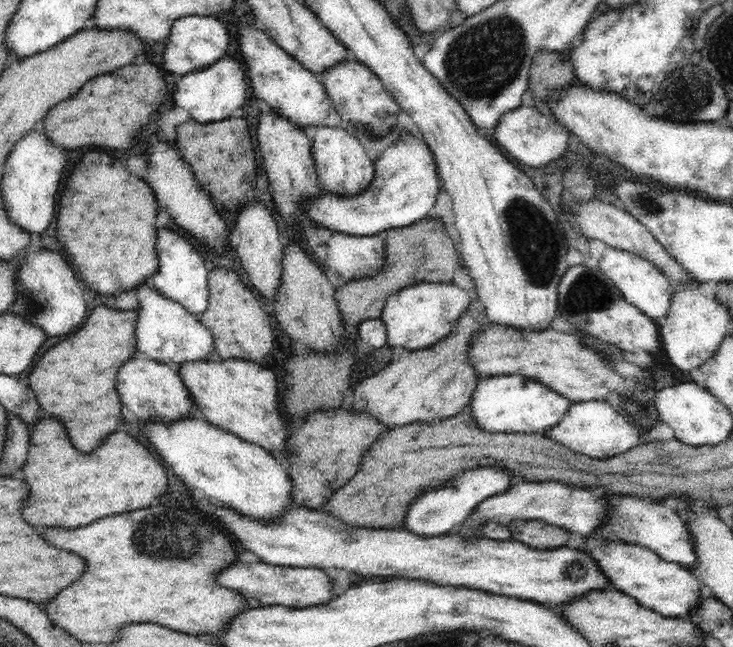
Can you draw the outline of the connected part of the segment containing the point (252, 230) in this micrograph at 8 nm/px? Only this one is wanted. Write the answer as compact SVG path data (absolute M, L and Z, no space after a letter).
M246 202L242 212L238 214L234 232L238 232L236 248L240 258L240 271L242 274L248 274L247 285L262 301L274 302L279 292L283 270L283 246L276 218L264 208L262 202Z

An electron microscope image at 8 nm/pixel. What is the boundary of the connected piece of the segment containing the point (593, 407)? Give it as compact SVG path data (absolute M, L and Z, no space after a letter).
M600 400L571 403L566 416L554 424L554 428L546 428L541 434L593 459L609 459L642 444L642 432L618 412L614 405Z

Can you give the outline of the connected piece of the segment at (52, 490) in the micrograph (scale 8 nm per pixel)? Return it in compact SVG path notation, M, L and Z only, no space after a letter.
M44 418L30 429L26 466L22 466L30 486L28 506L22 514L28 524L42 528L80 528L82 524L90 524L102 516L146 508L154 498L166 492L166 469L150 450L126 432L110 434L108 442L94 452L98 452L98 456L74 450L60 420Z

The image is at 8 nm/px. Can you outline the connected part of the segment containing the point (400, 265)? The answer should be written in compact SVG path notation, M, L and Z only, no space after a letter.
M440 217L424 218L410 226L390 229L385 239L386 263L380 273L372 277L348 281L345 286L335 290L340 316L343 317L344 331L356 328L366 320L380 319L385 311L387 298L408 285L419 284L420 281L453 282L459 268L458 254L454 248L454 240L446 233L446 226Z

